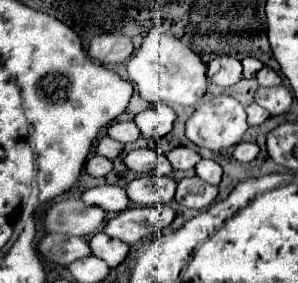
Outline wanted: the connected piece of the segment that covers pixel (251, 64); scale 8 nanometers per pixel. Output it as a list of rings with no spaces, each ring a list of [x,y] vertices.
[[[244,58],[242,60],[242,66],[244,66],[244,78],[254,78],[256,76],[256,72],[264,66],[258,58]]]

